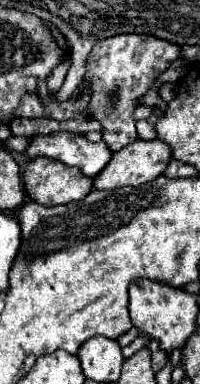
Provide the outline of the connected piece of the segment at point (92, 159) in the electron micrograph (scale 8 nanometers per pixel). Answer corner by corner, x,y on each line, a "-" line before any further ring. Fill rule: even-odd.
51,133
51,135
33,137
27,149
27,157
39,157
39,155
59,159
67,167
77,167
81,169
83,175
93,179
105,169
113,153
103,141
91,143
83,135

